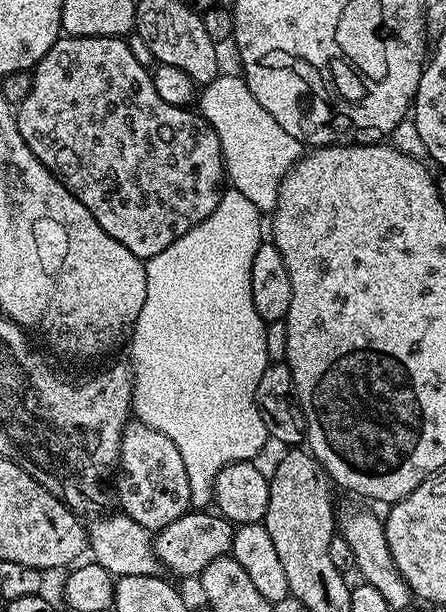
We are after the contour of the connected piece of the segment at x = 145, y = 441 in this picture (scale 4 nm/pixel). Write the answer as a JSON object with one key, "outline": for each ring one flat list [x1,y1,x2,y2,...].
{"outline":[[129,421,125,423,120,433,119,465,120,468,116,471,116,495,120,498,119,510,144,526,148,532,158,533,163,527,178,521,178,517,188,514,192,503,190,481,186,477,186,465,182,465,182,453,174,449,174,441,150,429,145,423]]}

